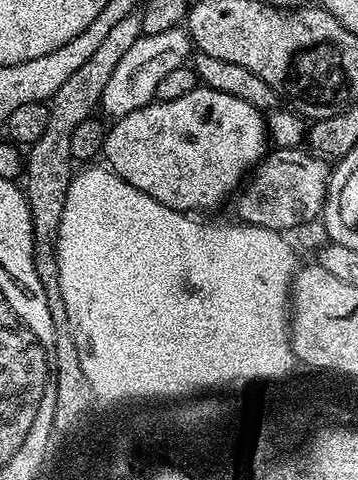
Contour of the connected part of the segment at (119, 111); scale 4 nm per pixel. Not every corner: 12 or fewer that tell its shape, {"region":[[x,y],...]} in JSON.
{"region":[[184,27],[141,35],[99,105],[120,118],[154,103],[159,81],[186,67]]}

